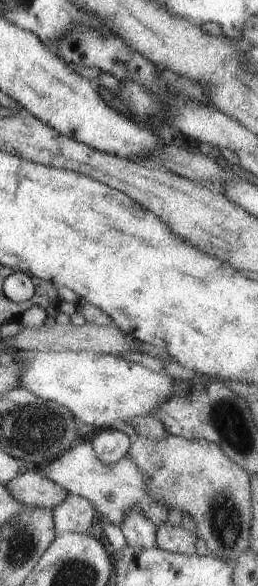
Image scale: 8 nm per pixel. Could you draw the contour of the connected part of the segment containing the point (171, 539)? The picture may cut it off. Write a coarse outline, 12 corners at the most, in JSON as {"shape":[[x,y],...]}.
{"shape":[[182,525],[156,529],[158,549],[191,556],[196,537]]}

